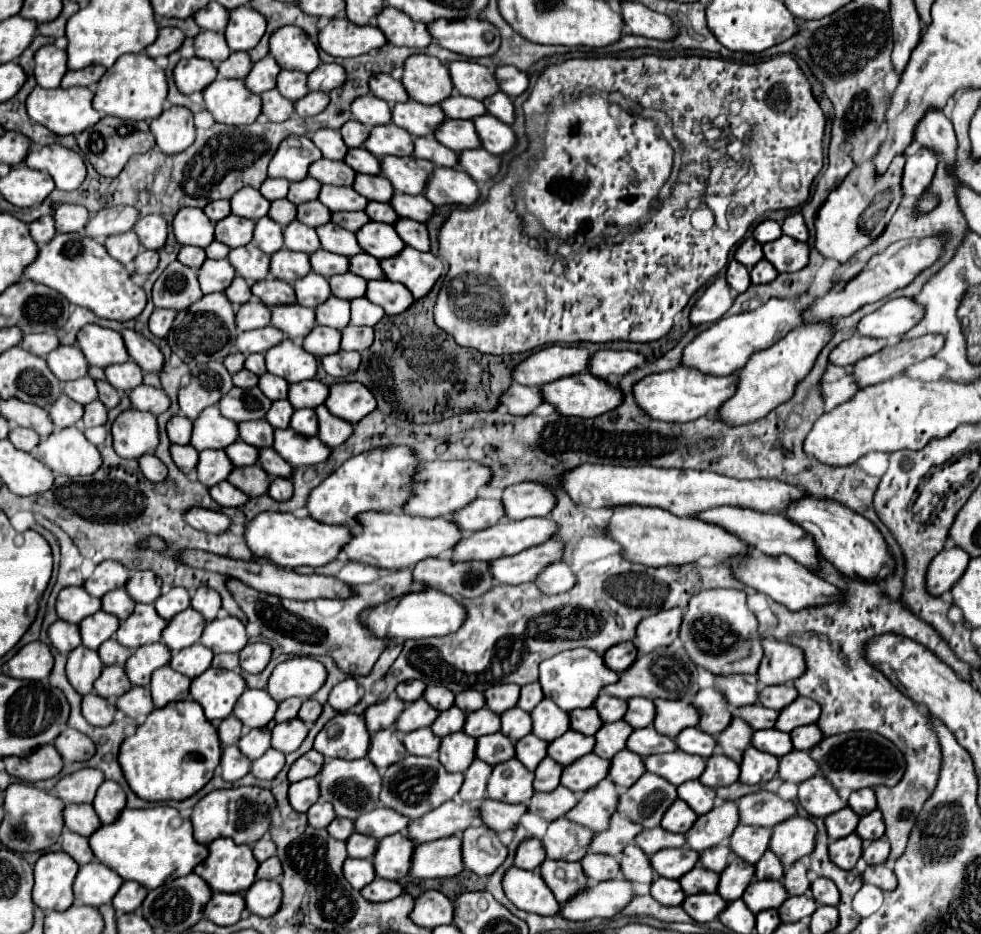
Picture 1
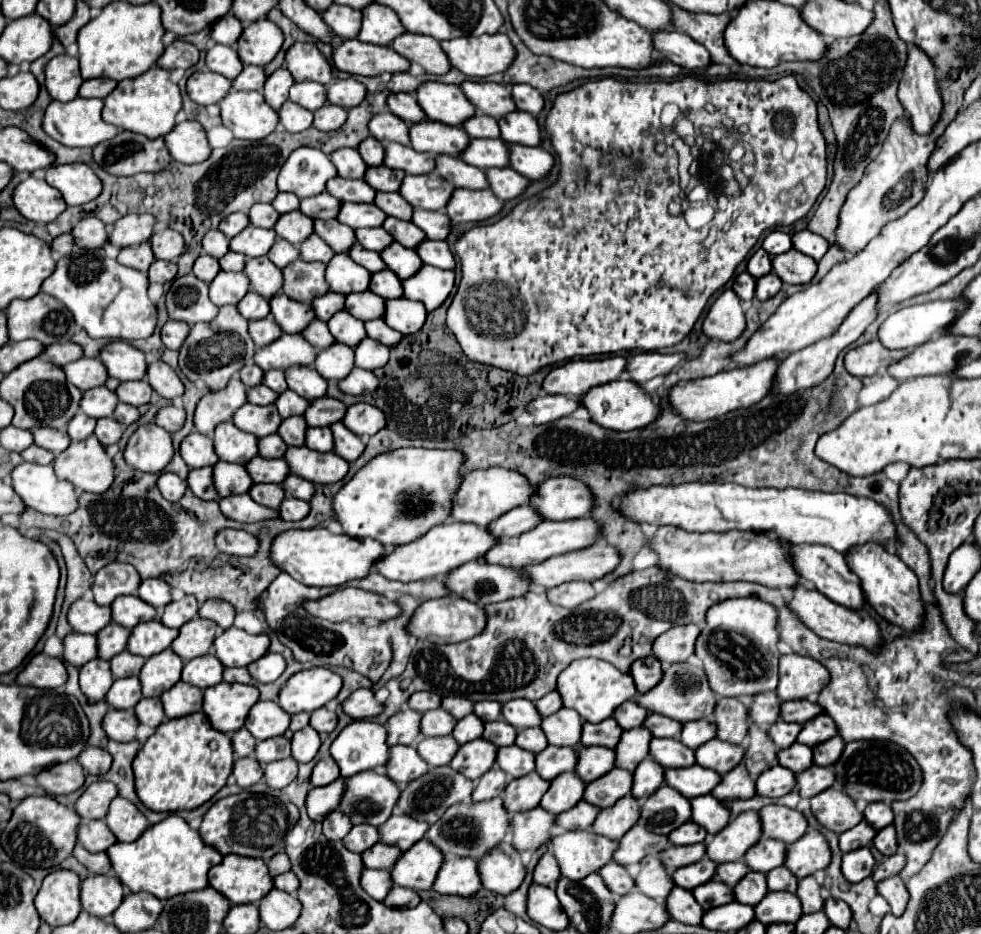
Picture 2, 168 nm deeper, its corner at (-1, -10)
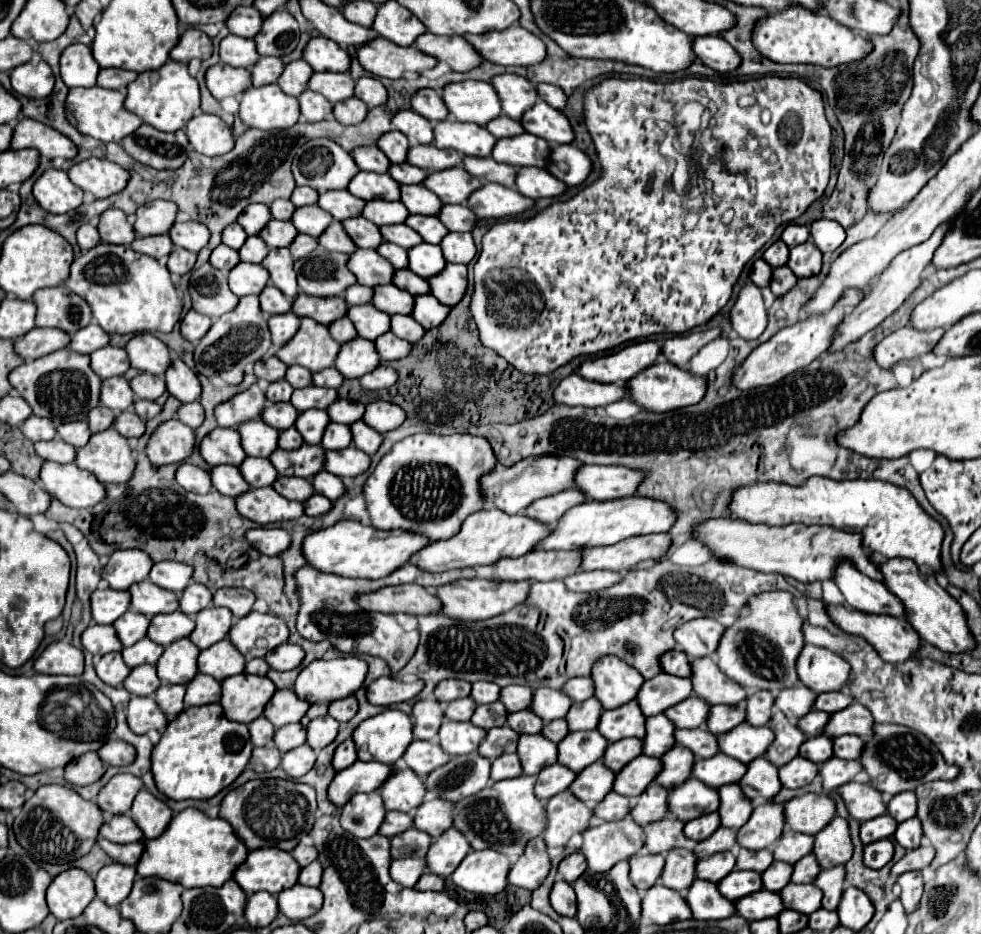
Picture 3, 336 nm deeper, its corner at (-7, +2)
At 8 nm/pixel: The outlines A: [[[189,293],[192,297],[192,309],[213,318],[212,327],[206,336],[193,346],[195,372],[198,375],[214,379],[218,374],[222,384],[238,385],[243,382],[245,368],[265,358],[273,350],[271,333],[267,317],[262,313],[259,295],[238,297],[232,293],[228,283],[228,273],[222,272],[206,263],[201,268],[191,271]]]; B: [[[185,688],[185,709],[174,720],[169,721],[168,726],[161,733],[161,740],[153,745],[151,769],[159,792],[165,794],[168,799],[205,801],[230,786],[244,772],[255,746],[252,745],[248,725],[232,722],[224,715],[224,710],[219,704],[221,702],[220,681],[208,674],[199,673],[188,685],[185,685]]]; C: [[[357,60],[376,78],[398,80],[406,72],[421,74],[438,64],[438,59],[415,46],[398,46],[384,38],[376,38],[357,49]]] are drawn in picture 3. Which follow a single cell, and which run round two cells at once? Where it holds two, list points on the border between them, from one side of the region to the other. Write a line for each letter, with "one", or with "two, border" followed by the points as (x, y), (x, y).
A: two, border (240, 297), (234, 308), (213, 320)
B: two, border (218, 703), (189, 705), (185, 707)
C: one

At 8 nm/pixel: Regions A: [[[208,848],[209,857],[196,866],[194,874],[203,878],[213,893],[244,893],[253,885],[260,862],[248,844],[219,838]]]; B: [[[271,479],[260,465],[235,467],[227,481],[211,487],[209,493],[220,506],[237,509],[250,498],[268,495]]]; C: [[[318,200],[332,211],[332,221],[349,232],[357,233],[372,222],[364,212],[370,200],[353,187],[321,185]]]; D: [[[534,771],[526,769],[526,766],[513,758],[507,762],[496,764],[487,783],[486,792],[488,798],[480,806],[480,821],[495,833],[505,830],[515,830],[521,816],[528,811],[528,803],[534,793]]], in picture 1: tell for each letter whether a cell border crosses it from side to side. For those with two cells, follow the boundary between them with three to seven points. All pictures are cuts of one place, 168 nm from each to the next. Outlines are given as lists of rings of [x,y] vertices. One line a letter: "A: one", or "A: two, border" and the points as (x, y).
A: one
B: two, border (227, 481), (230, 481), (250, 497)
C: two, border (363, 211), (347, 211), (332, 212)
D: two, border (489, 799), (508, 802), (527, 804)

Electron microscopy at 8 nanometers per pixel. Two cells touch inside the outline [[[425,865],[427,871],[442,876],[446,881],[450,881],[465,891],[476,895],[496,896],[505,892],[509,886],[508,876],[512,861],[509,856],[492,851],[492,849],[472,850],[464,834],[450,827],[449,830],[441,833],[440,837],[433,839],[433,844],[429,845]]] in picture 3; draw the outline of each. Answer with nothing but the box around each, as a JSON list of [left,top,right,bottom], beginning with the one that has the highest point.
[[425,827,472,881],[450,850,512,896]]

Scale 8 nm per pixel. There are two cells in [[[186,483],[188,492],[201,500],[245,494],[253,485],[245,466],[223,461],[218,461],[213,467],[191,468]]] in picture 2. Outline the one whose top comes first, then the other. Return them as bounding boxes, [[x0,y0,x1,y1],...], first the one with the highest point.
[[212,461,253,500],[186,467,218,500]]

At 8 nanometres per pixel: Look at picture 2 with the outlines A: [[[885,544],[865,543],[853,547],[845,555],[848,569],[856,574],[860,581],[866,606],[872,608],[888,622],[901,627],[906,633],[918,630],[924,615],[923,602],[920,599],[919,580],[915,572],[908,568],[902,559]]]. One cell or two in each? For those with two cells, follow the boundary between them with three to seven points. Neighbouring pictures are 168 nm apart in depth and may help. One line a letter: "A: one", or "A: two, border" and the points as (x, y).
A: one

